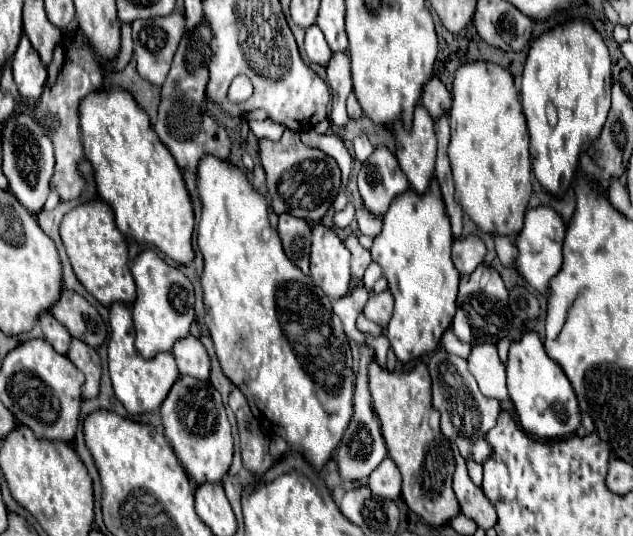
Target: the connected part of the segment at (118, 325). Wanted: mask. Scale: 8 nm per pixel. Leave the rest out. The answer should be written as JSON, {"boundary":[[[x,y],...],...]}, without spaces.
{"boundary":[[[113,304],[109,308],[109,376],[117,400],[125,406],[129,414],[151,412],[161,406],[173,382],[179,378],[177,364],[171,352],[161,352],[155,358],[143,358],[135,350],[135,330],[131,320],[131,310],[125,304]]]}

